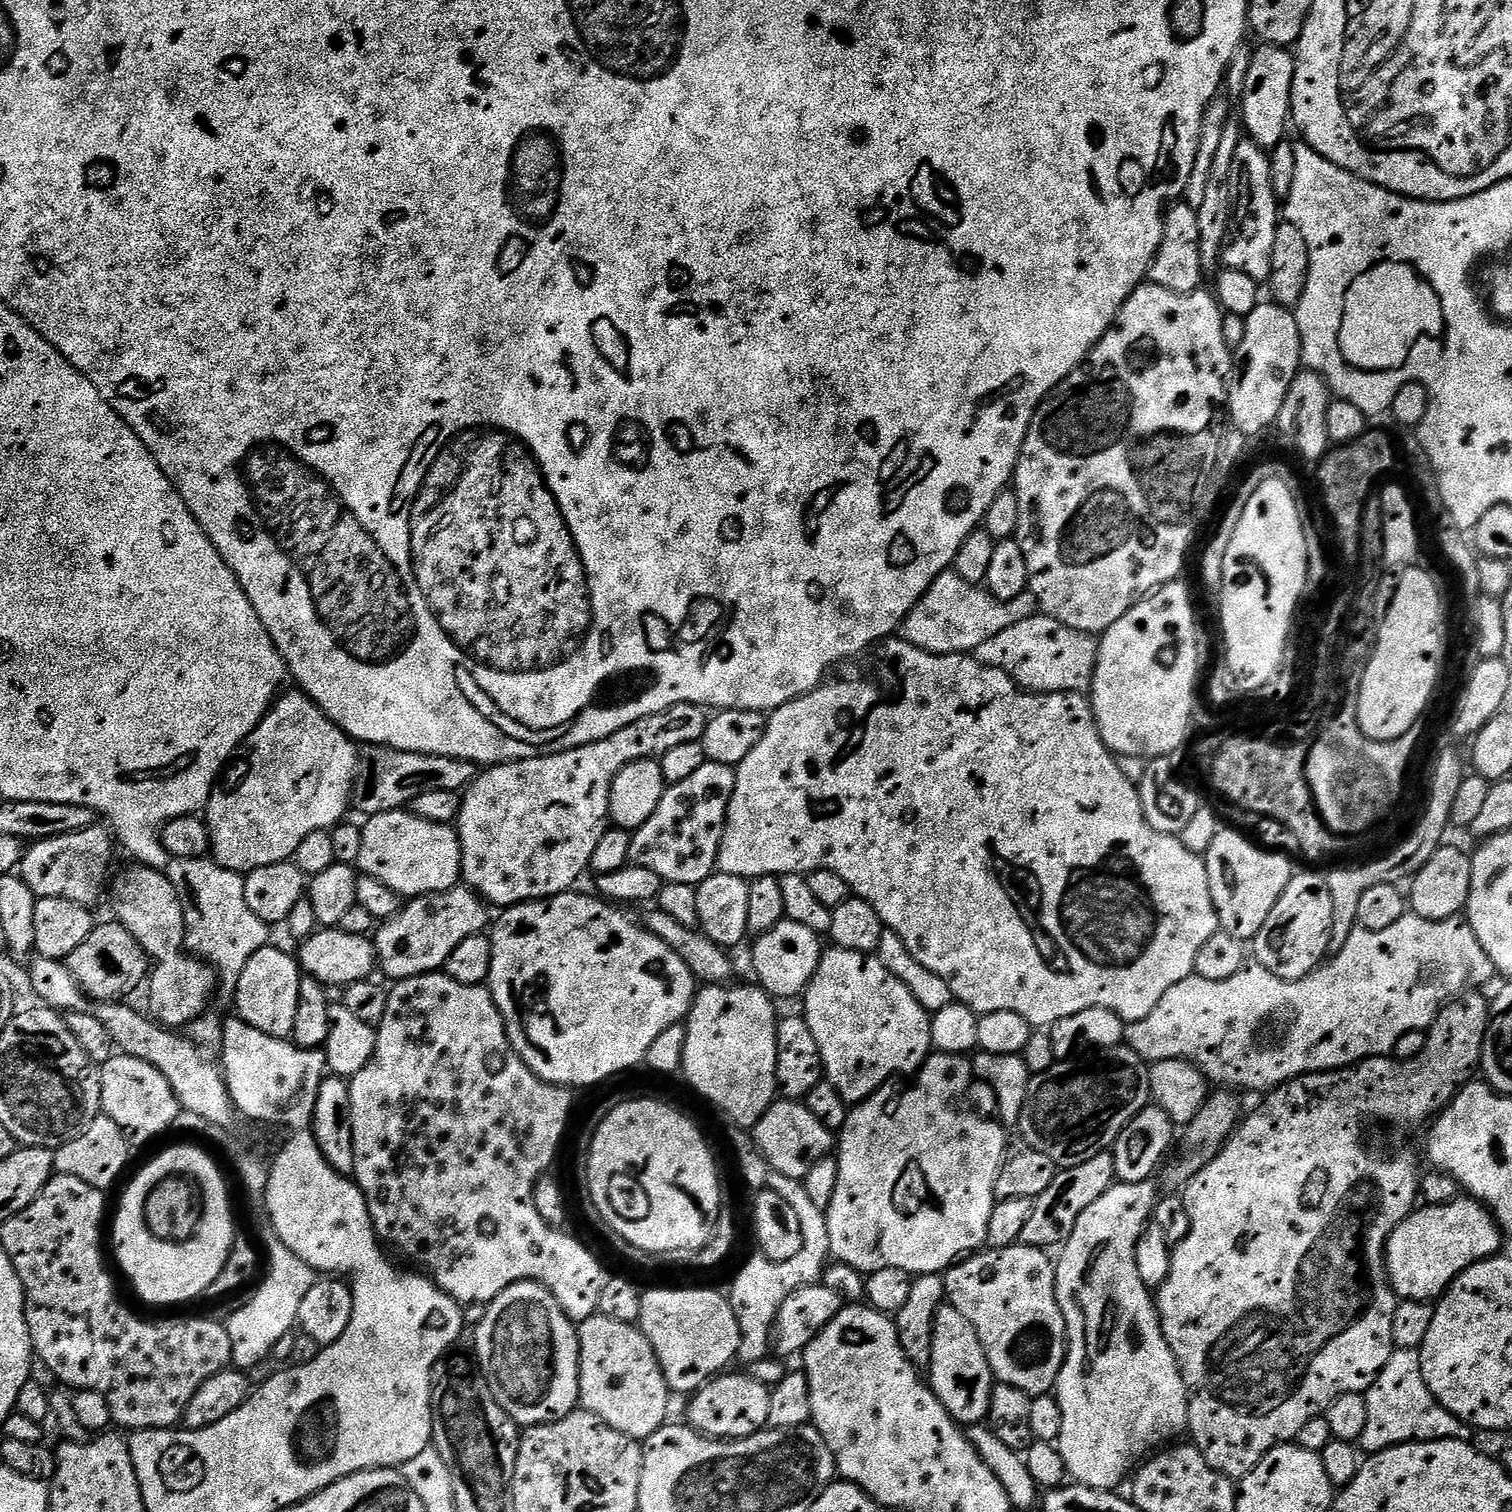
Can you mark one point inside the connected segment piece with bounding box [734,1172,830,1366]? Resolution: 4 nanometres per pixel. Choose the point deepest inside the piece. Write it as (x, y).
(774, 1281)

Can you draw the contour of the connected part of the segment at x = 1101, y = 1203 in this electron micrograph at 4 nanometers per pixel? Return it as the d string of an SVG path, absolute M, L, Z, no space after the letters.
M1146 1179L1137 1184L1113 1184L1098 1202L1094 1202L1094 1206L1082 1210L1074 1234L1070 1234L1062 1246L1060 1260L1058 1256L1055 1261L1056 1297L1064 1313L1071 1311L1070 1302L1077 1300L1080 1303L1084 1313L1078 1322L1084 1327L1084 1348L1092 1367L1078 1370L1065 1366L1056 1379L1054 1395L1062 1410L1062 1434L1058 1447L1068 1468L1068 1476L1087 1488L1119 1489L1119 1484L1129 1479L1130 1473L1145 1457L1175 1441L1175 1436L1188 1426L1188 1388L1164 1337L1153 1293L1142 1282L1136 1261L1140 1235L1153 1219L1157 1207L1152 1183L1151 1179Z

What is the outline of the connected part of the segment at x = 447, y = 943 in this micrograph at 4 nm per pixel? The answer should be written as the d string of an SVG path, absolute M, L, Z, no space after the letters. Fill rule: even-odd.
M457 886L445 892L429 892L427 896L409 899L398 914L383 921L375 929L374 943L379 971L384 971L392 982L439 973L446 958L454 954L458 942L479 936L489 927L488 911L489 905L467 886Z

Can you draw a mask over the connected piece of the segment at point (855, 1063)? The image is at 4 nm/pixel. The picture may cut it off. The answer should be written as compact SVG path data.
M829 947L820 957L820 965L816 967L812 981L803 993L804 1009L802 1015L810 1026L810 1034L814 1034L814 1042L818 1042L818 1050L822 1054L824 1075L826 1079L842 1094L842 1098L850 1106L874 1095L883 1084L893 1079L895 1072L915 1074L924 1066L933 1051L932 1022L930 1013L910 994L908 987L887 968L879 955L866 952L855 952L845 948Z

